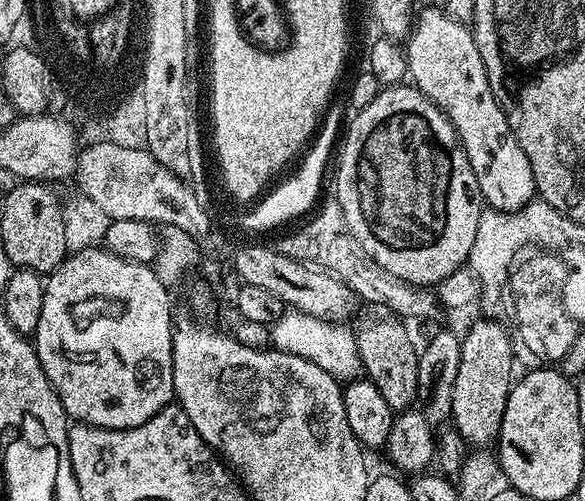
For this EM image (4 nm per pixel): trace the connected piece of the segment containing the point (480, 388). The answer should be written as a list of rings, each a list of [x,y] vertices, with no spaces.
[[[475,322],[461,338],[461,368],[457,368],[457,384],[453,384],[453,408],[451,418],[456,432],[471,448],[487,448],[498,439],[501,420],[505,416],[505,404],[513,385],[511,373],[515,370],[515,354],[511,351],[511,338],[499,322]]]

